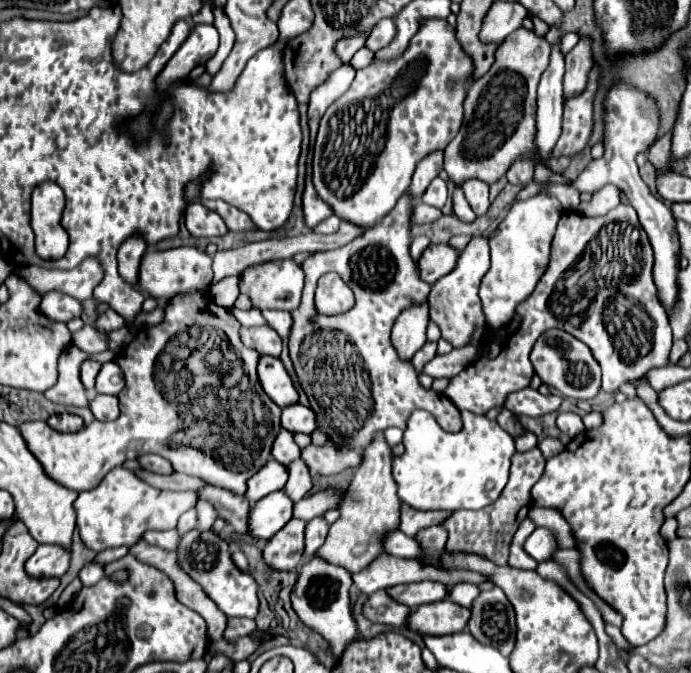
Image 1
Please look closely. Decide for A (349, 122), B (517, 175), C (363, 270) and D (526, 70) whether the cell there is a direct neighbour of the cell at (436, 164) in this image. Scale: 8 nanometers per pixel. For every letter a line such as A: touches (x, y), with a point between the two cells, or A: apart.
A: touches (419, 162)
B: apart
C: touches (410, 196)
D: touches (443, 158)

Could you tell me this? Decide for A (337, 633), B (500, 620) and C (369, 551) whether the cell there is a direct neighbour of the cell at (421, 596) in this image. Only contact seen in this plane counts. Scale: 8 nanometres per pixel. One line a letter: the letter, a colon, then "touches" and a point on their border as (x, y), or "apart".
A: apart
B: apart
C: apart

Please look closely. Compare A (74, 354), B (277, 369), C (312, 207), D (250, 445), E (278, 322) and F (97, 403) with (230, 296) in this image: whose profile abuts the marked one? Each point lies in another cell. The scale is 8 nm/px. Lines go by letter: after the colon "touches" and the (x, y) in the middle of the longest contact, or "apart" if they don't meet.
A: apart
B: apart
C: apart
D: touches (216, 303)
E: apart
F: apart

